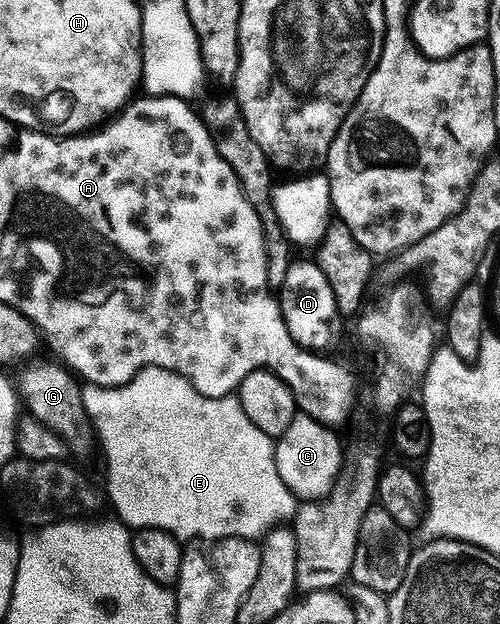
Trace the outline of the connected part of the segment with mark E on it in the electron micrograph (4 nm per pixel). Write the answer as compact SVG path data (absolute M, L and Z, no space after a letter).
M142 368L132 380L118 386L100 386L88 383L83 388L83 404L87 407L88 417L97 429L97 438L103 442L103 452L107 455L107 492L111 495L111 504L115 507L114 515L132 529L164 528L178 536L180 541L191 542L194 536L208 536L214 542L224 536L246 536L259 538L268 530L290 521L297 511L296 497L281 482L281 474L275 465L275 445L272 437L266 436L245 414L234 395L206 396L198 392L190 380L178 376L164 368Z

